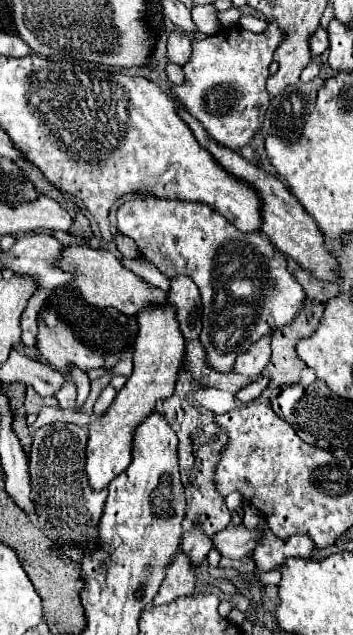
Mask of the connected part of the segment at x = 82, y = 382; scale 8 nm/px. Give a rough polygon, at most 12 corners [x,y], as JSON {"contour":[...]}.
{"contour":[[73,369],[77,383],[77,403],[79,411],[89,395],[89,379],[81,369]]}

